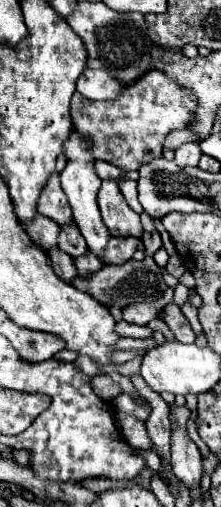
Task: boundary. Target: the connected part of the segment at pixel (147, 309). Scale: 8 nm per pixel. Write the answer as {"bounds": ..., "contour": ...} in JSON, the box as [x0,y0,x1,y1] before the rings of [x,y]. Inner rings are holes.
{"bounds":[122,287,174,325],"contour":[[[168,287],[168,291],[164,291],[164,295],[154,301],[154,303],[134,303],[122,309],[122,317],[126,323],[136,323],[136,325],[148,325],[152,319],[158,317],[158,313],[162,311],[162,307],[166,307],[166,303],[172,303],[174,289]]]}

